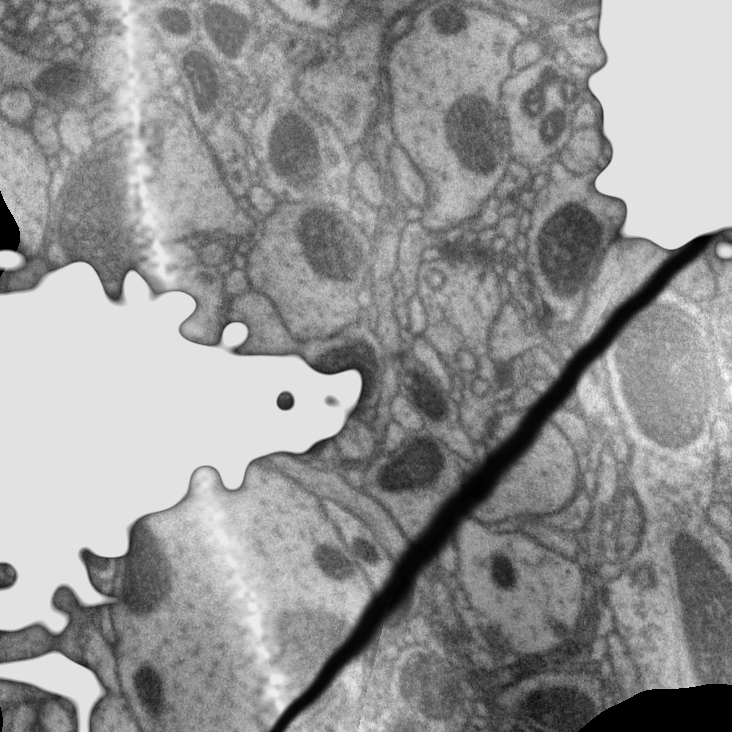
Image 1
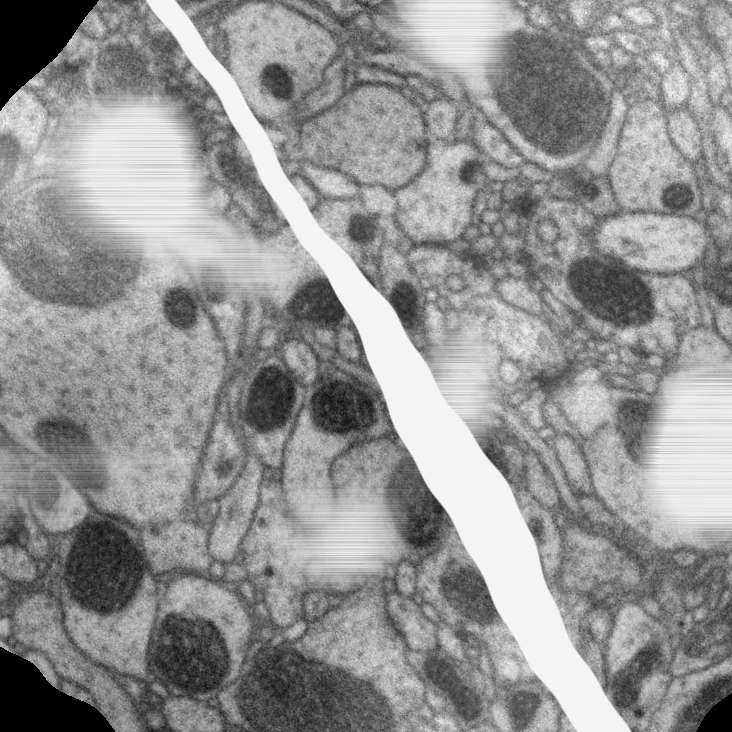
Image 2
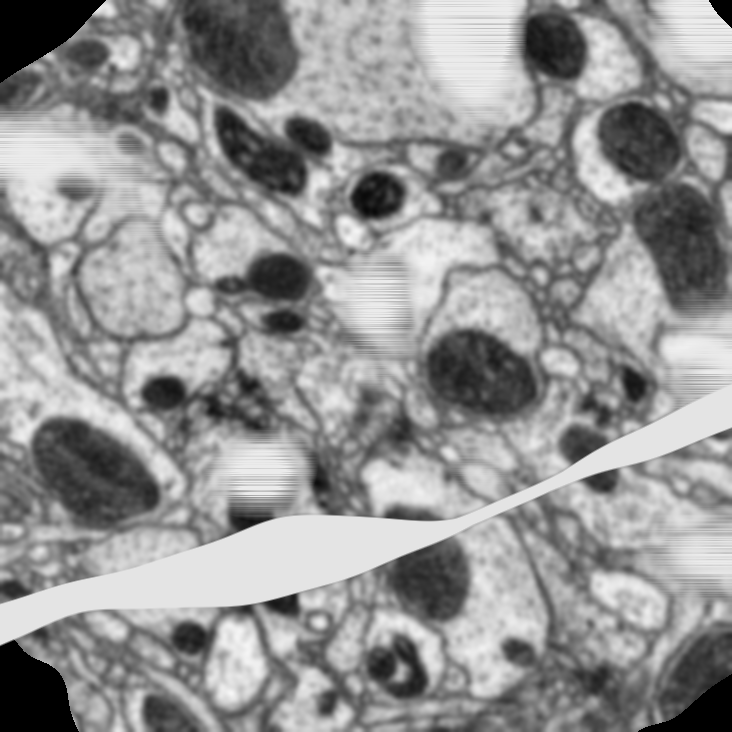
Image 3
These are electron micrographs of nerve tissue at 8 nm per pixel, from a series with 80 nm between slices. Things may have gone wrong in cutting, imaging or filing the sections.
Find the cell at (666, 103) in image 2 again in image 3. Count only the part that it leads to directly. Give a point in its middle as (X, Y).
(98, 621)

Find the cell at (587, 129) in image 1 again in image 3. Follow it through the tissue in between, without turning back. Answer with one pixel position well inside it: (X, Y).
(344, 651)

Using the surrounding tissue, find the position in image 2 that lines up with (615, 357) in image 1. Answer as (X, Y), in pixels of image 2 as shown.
(524, 138)

